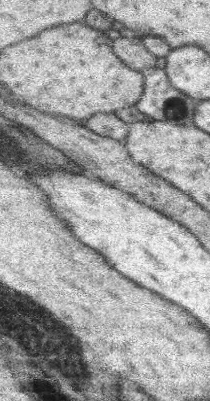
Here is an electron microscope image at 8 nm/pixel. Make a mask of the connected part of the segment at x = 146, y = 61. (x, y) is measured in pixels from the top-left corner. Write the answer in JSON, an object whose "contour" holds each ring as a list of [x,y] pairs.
{"contour":[[[137,35],[133,38],[120,36],[114,39],[115,53],[119,59],[136,70],[151,68],[157,65],[157,56],[153,55],[144,44],[143,37]]]}

